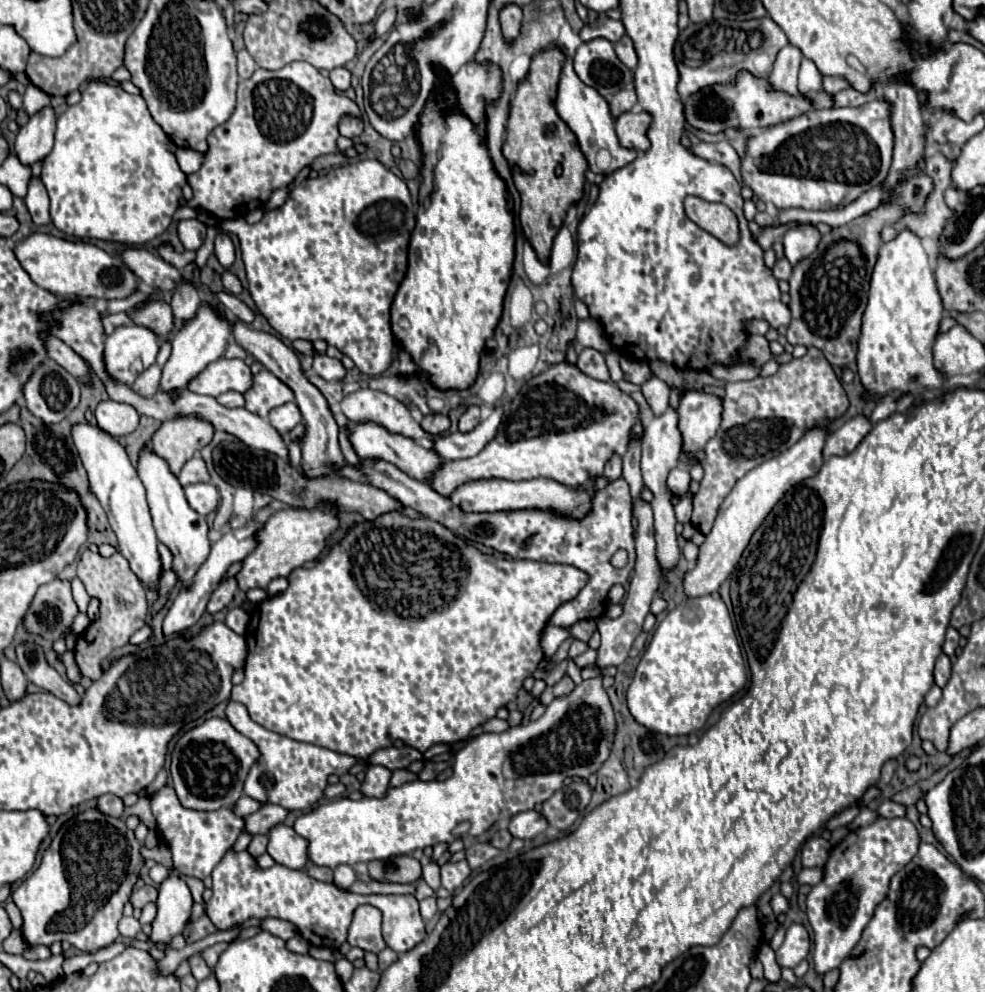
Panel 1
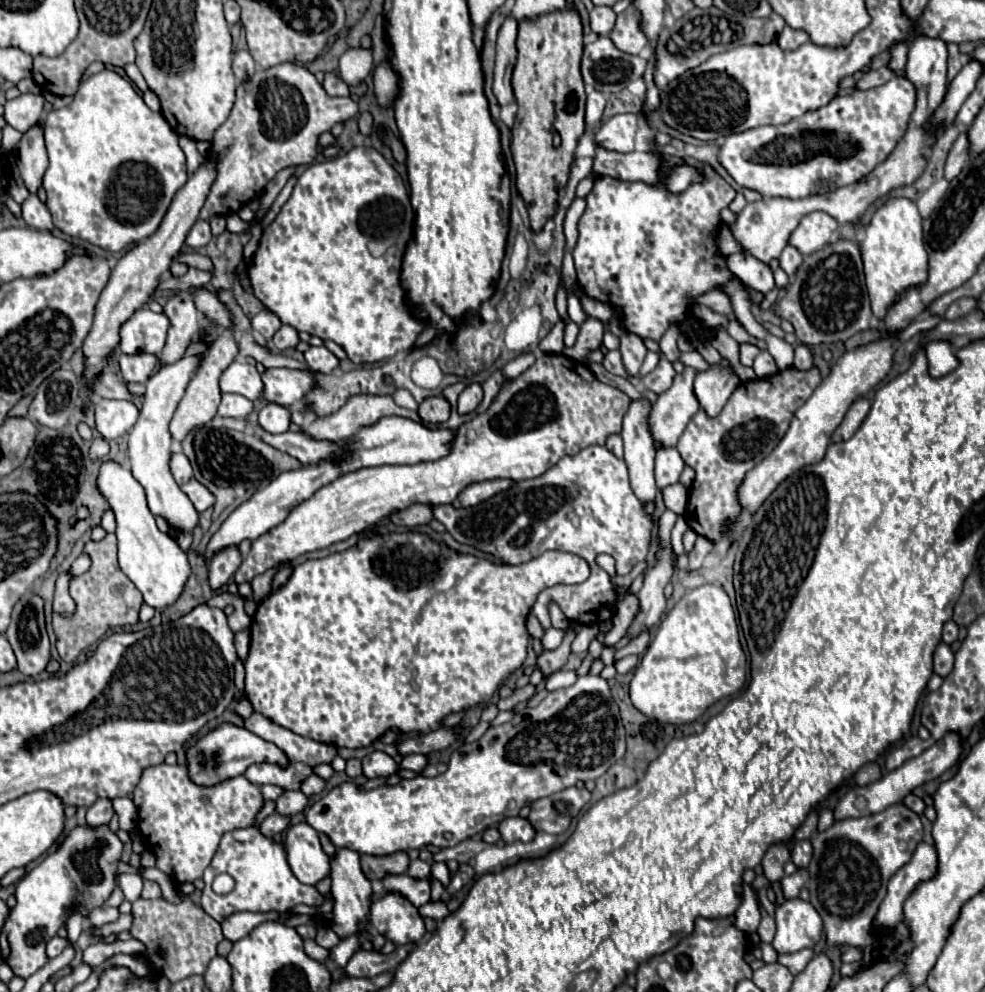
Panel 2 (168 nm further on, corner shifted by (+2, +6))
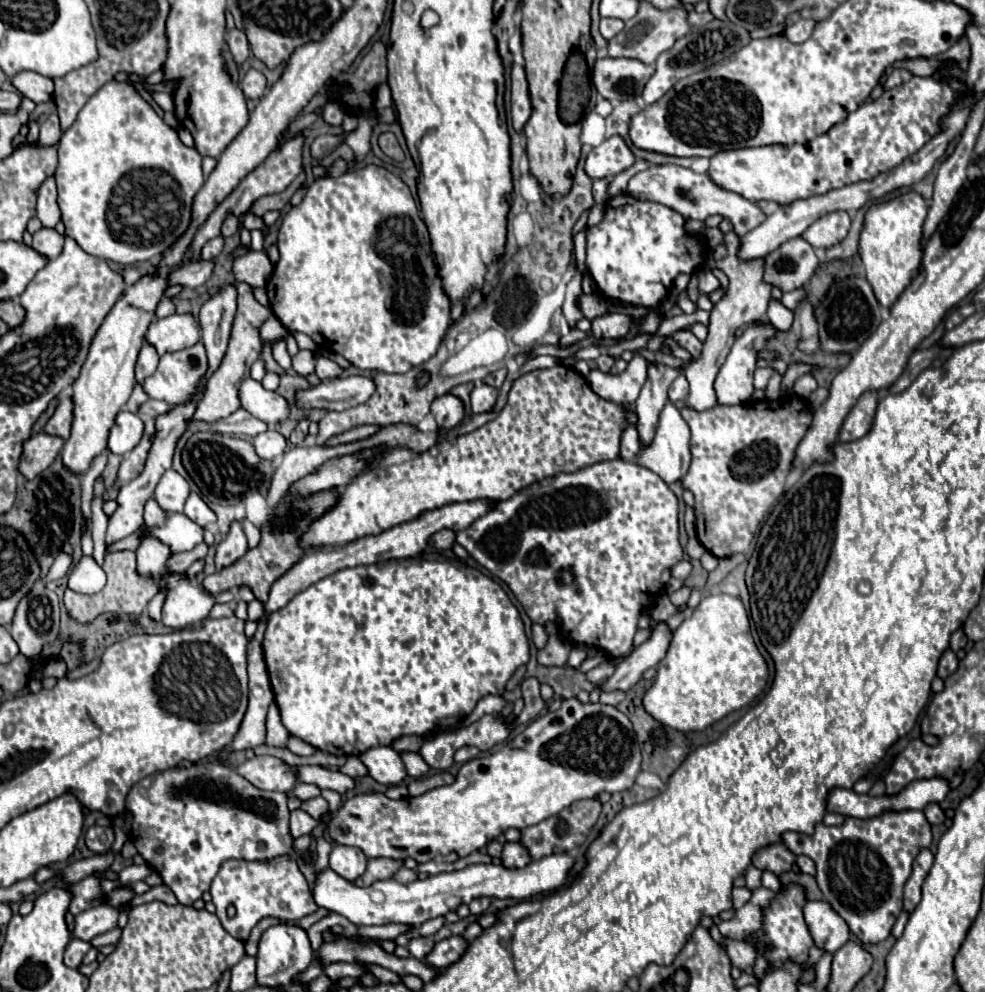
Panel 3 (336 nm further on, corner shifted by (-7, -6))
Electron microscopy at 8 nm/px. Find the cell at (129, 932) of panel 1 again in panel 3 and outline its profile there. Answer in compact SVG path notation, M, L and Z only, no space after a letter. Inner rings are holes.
M110 905L92 907L92 909L82 911L80 915L74 917L72 937L82 939L82 941L90 941L92 937L96 937L100 933L114 929L116 921L118 921L118 909L114 909Z

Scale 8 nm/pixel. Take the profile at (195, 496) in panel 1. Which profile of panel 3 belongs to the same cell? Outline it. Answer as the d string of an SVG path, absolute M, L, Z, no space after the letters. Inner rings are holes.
M190 493L188 499L186 499L186 505L184 505L184 515L190 517L194 523L198 525L208 525L208 523L214 523L216 521L216 515L214 511L196 495L196 493Z

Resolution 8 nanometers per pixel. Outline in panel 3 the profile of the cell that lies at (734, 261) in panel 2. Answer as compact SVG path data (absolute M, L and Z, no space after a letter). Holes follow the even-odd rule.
M770 301L768 319L778 331L790 331L792 323L794 323L794 313L788 311L780 301Z

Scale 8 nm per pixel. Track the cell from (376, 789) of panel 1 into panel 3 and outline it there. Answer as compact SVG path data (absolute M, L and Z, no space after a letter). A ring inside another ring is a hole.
M374 747L372 751L364 751L360 759L366 765L370 777L382 785L398 785L406 777L404 763L392 747Z

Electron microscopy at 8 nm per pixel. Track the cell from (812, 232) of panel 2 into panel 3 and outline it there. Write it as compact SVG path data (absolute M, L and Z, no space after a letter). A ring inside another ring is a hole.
M834 211L828 215L822 215L804 231L804 239L814 247L814 249L828 249L842 241L850 229L850 215L846 211Z

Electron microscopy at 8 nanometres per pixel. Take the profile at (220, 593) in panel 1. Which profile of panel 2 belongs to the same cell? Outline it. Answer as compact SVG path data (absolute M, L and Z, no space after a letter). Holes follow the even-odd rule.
M227 547L221 553L217 553L209 565L209 587L211 589L225 587L229 579L235 575L239 563L241 563L241 555L237 547Z

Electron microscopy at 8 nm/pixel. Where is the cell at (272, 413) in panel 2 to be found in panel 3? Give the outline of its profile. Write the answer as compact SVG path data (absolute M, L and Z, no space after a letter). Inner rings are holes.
M268 429L260 435L256 435L252 439L252 445L256 449L256 455L260 455L260 459L264 461L272 461L274 457L282 455L284 453L284 447L286 447L286 439L274 431L274 429Z

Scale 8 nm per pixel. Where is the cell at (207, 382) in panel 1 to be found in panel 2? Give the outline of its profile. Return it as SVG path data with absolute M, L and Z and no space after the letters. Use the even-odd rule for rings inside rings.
M235 359L221 375L221 391L225 393L237 393L247 397L249 401L255 401L263 393L263 381L257 369L245 361Z

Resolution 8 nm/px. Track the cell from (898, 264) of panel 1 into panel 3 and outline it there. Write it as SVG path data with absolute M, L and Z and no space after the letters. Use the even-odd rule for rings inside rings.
M908 191L890 201L870 205L864 215L864 227L860 233L860 257L866 279L872 285L876 299L884 307L892 307L904 287L908 287L908 283L912 281L912 275L916 275L916 271L920 269L920 239L926 213L926 199L916 191Z

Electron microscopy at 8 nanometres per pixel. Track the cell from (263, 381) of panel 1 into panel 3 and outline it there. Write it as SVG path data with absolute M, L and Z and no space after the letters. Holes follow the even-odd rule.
M338 377L324 381L316 387L298 393L298 403L306 409L330 409L330 411L344 411L354 405L368 401L376 391L376 383L372 377Z

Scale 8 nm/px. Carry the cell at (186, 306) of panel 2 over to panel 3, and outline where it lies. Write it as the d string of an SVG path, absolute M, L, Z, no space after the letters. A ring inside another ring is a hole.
M202 343L182 349L182 351L173 352L172 355L162 355L160 363L148 379L144 379L142 387L150 399L162 399L170 405L182 405L192 401L196 391L206 385L206 371L208 371L208 359L206 359L206 350Z

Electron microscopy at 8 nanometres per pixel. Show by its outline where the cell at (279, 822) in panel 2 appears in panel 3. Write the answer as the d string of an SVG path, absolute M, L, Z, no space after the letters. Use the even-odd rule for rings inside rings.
M294 809L294 811L292 811L292 817L290 817L292 837L306 835L306 833L310 833L314 827L316 827L316 819L312 819L306 811L302 811L302 809Z

